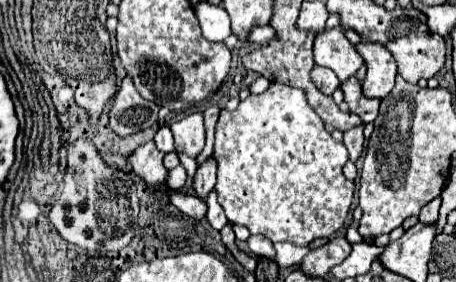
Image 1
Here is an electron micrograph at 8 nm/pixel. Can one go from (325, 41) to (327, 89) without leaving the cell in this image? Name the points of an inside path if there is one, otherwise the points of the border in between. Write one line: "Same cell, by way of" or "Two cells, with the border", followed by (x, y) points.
Two cells, with the border (315, 64), (332, 69), (332, 71), (336, 73), (338, 79), (341, 82)

